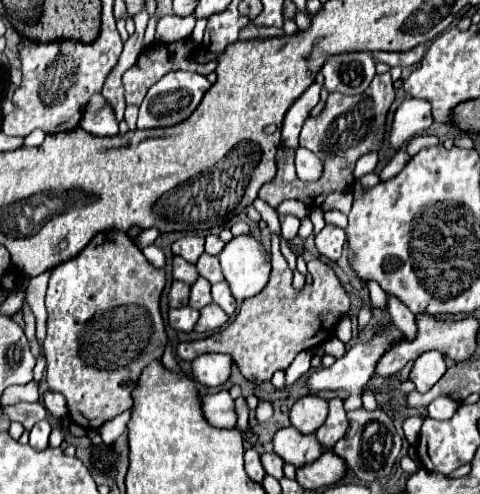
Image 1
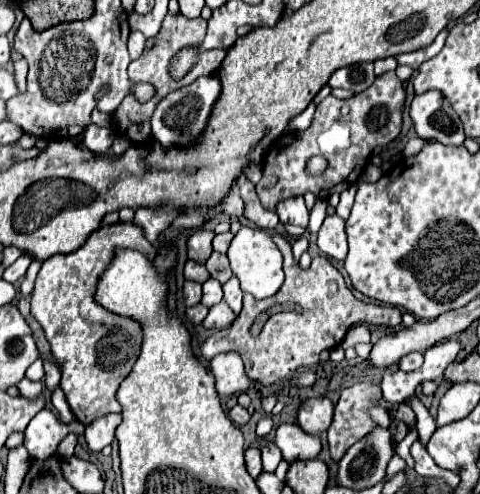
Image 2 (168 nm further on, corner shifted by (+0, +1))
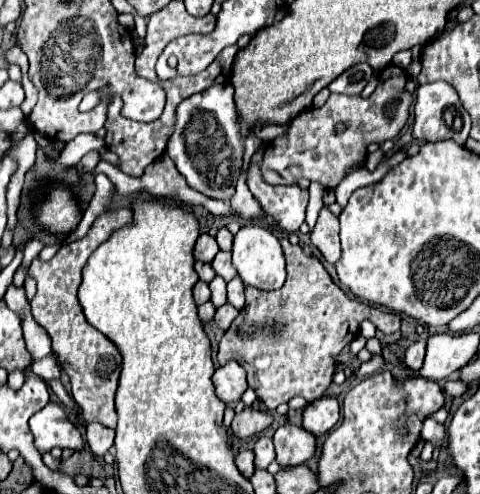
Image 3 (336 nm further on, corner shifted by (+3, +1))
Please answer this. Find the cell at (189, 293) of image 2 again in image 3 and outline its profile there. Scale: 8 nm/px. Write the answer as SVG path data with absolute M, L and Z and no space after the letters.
M198 281L198 283L194 285L194 301L196 301L196 305L206 303L208 299L210 299L210 289L208 289L208 283Z

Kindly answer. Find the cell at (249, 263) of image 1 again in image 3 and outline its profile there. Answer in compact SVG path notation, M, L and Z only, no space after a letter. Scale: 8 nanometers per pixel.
M246 225L234 235L234 247L232 247L232 265L236 267L240 279L244 285L256 287L260 291L274 291L280 289L286 281L286 269L284 269L284 253L278 243L278 239L264 227Z

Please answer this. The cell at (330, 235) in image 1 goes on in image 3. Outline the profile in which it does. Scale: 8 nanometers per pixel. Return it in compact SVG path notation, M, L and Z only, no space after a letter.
M326 207L320 211L318 221L314 231L310 233L312 243L320 249L324 259L328 263L336 263L340 259L340 227L338 227L338 217L332 215Z

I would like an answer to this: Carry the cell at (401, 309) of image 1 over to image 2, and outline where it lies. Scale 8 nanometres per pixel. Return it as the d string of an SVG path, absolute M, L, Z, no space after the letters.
M417 397L407 399L407 405L411 405L411 409L413 409L415 415L417 415L417 433L419 433L419 441L421 441L423 445L427 445L427 439L431 439L431 435L433 435L435 429L437 429L435 419L429 415L427 407L425 407Z

